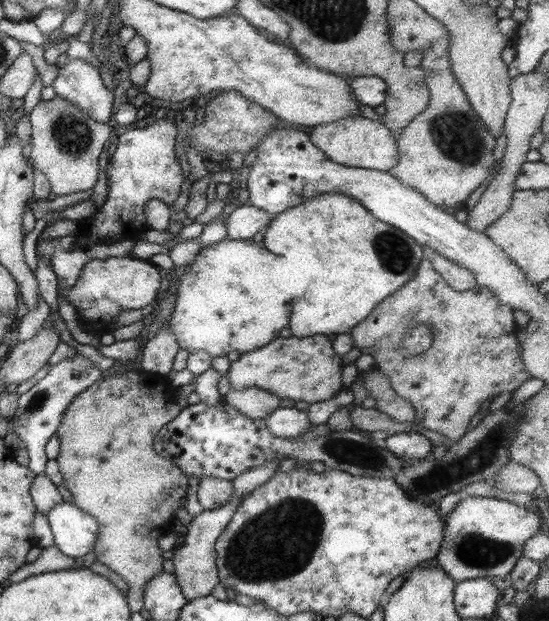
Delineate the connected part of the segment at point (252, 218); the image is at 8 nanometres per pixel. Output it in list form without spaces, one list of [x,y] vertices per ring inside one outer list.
[[[249,205],[234,207],[227,218],[228,238],[232,240],[249,240],[261,229],[269,227],[274,215]]]

